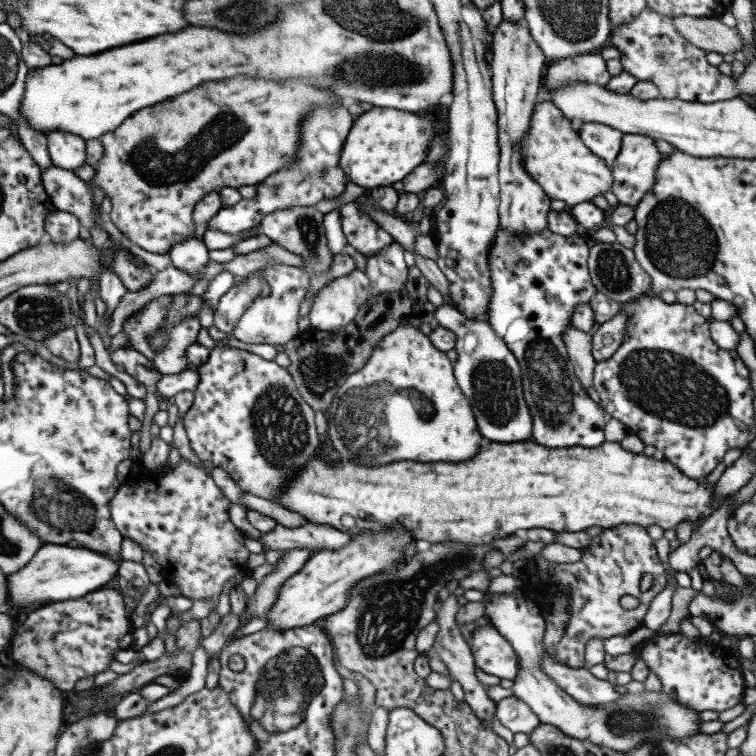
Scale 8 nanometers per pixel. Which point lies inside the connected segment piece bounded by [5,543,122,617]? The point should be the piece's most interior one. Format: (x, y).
(57, 573)

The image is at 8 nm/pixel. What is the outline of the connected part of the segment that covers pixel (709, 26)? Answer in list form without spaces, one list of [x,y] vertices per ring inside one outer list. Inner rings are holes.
[[[682,15],[672,19],[680,35],[706,52],[734,54],[738,50],[744,50],[744,39],[738,29],[724,25],[720,18]]]

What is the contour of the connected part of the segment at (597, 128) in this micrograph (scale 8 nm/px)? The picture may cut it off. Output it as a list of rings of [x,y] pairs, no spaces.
[[[600,122],[580,123],[577,131],[583,144],[612,170],[621,150],[624,133]]]

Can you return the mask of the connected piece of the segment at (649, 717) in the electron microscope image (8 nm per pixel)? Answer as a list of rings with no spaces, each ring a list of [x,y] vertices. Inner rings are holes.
[[[509,594],[484,595],[484,613],[493,628],[514,648],[518,654],[518,673],[514,679],[513,696],[528,704],[538,720],[544,725],[554,725],[558,730],[588,744],[602,745],[604,748],[614,749],[620,753],[628,753],[634,747],[644,742],[660,742],[664,737],[682,739],[700,733],[702,719],[699,712],[680,705],[675,700],[664,696],[660,692],[649,692],[641,696],[627,693],[616,702],[606,707],[584,707],[576,703],[562,688],[542,671],[542,654],[545,654],[542,639],[545,635],[547,611],[540,600],[531,602],[523,596],[509,596]]]

